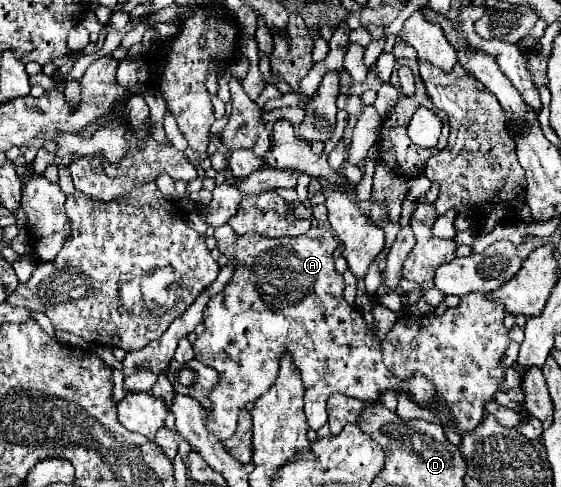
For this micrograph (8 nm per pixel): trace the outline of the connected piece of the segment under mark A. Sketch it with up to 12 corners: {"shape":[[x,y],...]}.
{"shape":[[214,231],[236,271],[208,301],[194,357],[222,375],[212,431],[292,355],[306,423],[334,393],[420,405],[344,299],[338,237]]}

